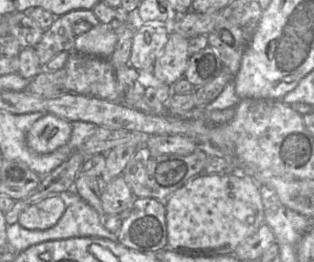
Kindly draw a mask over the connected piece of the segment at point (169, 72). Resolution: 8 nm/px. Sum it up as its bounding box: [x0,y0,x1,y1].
[153,32,190,85]

